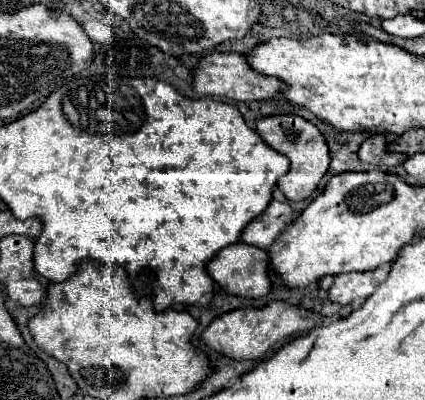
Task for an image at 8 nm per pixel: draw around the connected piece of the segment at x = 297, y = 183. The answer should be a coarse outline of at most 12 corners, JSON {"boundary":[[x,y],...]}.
{"boundary":[[299,115],[257,121],[261,139],[291,159],[277,187],[309,199],[329,167],[321,131]]}

